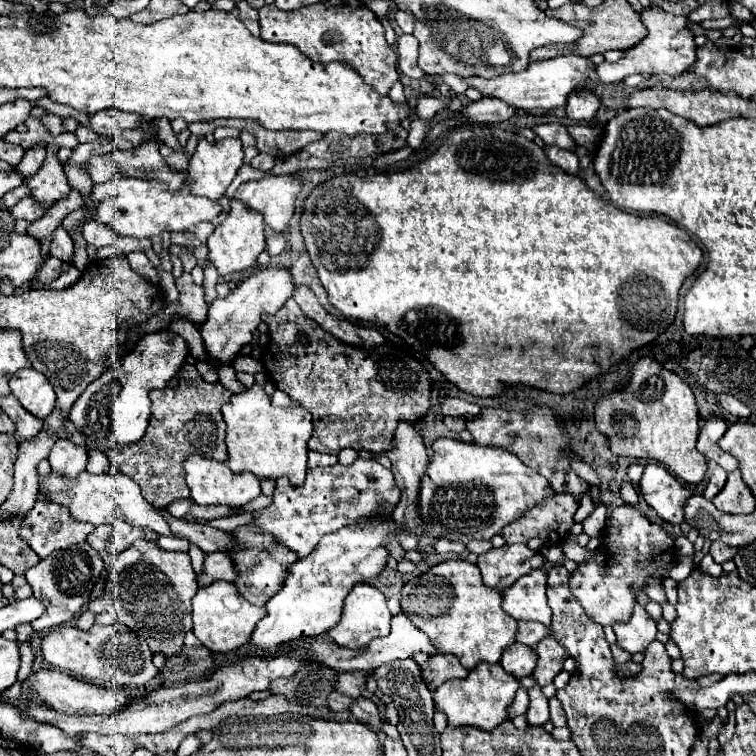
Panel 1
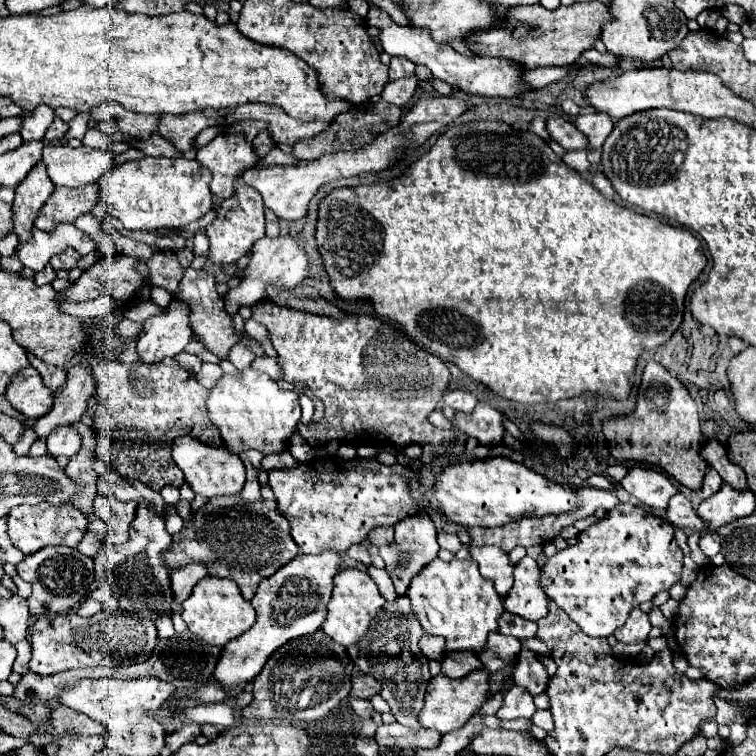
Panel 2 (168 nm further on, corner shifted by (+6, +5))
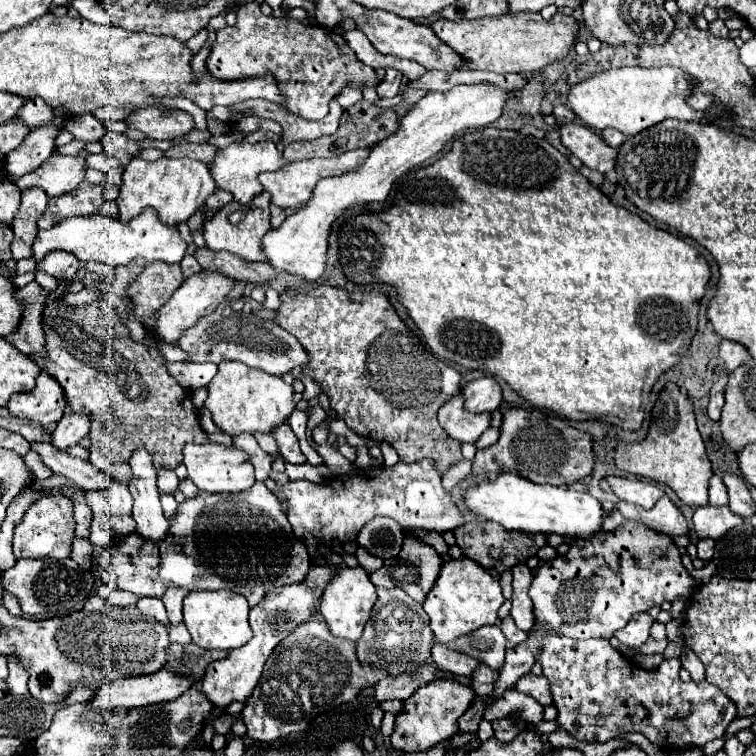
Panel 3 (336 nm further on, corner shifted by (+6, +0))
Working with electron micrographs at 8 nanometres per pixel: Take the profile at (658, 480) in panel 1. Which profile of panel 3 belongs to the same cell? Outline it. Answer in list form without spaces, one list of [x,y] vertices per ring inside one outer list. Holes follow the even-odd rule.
[[[606,477],[612,493],[626,503],[652,509],[654,503],[664,495],[664,489],[646,479],[624,479],[624,477]]]

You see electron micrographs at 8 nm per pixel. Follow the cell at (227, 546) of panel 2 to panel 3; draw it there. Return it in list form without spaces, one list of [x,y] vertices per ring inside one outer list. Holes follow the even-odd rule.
[[[256,483],[252,489],[242,493],[204,493],[200,491],[192,499],[184,499],[170,519],[170,531],[160,539],[152,541],[140,537],[140,533],[128,533],[114,537],[112,543],[98,557],[100,579],[112,587],[136,593],[140,597],[162,599],[164,591],[172,585],[188,587],[190,591],[218,591],[228,589],[248,599],[250,607],[258,605],[260,599],[282,585],[300,583],[310,569],[310,557],[306,545],[292,533],[286,515],[280,509],[278,497],[268,491],[264,483]]]

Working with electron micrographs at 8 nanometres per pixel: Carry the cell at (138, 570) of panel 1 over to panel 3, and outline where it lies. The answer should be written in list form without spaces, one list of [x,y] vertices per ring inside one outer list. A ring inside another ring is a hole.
[[[136,449],[130,457],[132,481],[130,493],[134,497],[134,519],[136,531],[142,537],[160,539],[168,533],[168,519],[162,513],[158,487],[156,487],[156,469],[152,463],[152,455],[146,449]]]

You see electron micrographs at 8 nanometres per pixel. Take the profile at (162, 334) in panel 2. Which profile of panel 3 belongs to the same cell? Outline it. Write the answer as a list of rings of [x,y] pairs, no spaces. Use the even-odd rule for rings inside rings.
[[[198,271],[194,275],[190,275],[188,279],[184,279],[184,283],[176,289],[176,293],[170,297],[170,301],[164,305],[164,309],[158,311],[158,323],[156,323],[156,333],[160,335],[160,339],[164,343],[174,343],[184,329],[192,327],[200,317],[210,315],[222,301],[228,299],[230,291],[234,289],[236,281],[230,279],[226,273],[222,271]]]

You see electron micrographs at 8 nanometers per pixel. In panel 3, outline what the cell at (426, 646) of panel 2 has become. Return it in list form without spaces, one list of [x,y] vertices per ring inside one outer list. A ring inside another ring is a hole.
[[[436,643],[432,647],[432,659],[434,659],[434,663],[438,663],[440,669],[450,671],[454,675],[464,675],[464,677],[468,677],[468,673],[472,673],[472,669],[476,669],[476,665],[480,665],[478,659],[452,651],[452,649],[446,649],[442,643],[440,645]]]

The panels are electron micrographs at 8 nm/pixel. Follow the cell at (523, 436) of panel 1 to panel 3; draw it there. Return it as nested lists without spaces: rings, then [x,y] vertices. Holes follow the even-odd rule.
[[[458,393],[440,407],[440,425],[452,439],[460,443],[476,443],[478,437],[490,427],[490,415],[470,413],[464,409],[464,401],[460,401]]]

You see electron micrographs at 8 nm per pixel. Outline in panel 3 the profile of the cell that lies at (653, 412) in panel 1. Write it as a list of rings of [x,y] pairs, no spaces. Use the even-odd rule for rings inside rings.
[[[668,383],[658,397],[648,437],[640,443],[622,443],[616,449],[614,461],[616,467],[626,473],[668,485],[684,505],[708,505],[708,481],[712,477],[710,459],[706,455],[704,441],[696,429],[692,401],[674,383]]]

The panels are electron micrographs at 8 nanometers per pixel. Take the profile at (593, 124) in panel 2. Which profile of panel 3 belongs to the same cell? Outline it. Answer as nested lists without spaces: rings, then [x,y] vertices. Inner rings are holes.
[[[604,129],[604,131],[602,131],[602,137],[604,137],[604,141],[606,141],[608,145],[612,145],[614,149],[618,149],[624,141],[628,141],[628,137],[626,137],[624,133],[616,131],[616,129]]]

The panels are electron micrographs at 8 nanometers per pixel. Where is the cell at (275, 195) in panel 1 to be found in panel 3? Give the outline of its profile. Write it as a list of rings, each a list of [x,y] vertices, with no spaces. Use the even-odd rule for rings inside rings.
[[[354,149],[354,151],[346,151],[338,157],[332,159],[306,159],[306,161],[294,161],[284,165],[284,169],[274,171],[274,173],[262,173],[260,175],[260,183],[264,187],[264,191],[268,191],[272,195],[272,203],[282,207],[282,209],[294,209],[298,205],[306,205],[312,197],[312,189],[316,187],[316,183],[324,177],[332,177],[332,175],[340,175],[340,173],[348,173],[358,169],[364,159],[368,157],[370,149]]]

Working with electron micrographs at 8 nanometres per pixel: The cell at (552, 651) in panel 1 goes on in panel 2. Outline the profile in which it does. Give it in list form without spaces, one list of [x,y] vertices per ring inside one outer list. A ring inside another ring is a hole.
[[[522,648],[512,678],[518,686],[524,686],[532,696],[544,692],[548,688],[548,674],[544,664],[536,658],[536,654],[528,648]]]

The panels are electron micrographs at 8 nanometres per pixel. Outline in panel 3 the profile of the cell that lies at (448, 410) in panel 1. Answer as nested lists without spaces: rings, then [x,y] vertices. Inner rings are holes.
[[[482,377],[470,381],[462,389],[466,397],[466,409],[474,413],[492,413],[502,403],[502,389],[494,377]]]

